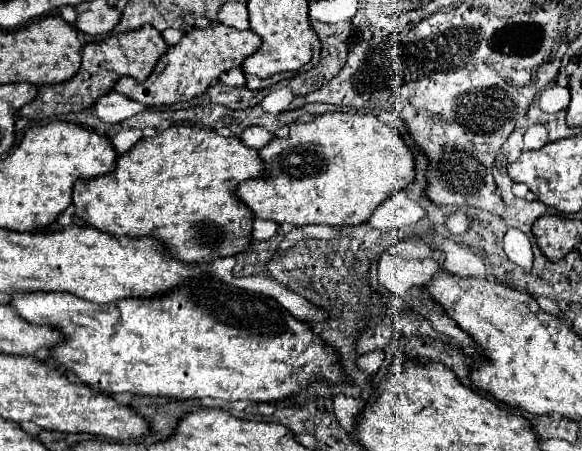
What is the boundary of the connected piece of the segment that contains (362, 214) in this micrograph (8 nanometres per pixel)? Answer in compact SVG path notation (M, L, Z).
M325 113L313 117L309 123L295 121L291 123L289 137L275 135L271 143L259 149L259 157L265 163L267 175L239 183L235 197L245 203L259 219L291 223L297 227L309 223L331 227L365 223L387 195L407 187L415 177L415 163L409 147L387 123L381 123L375 115L369 113Z

